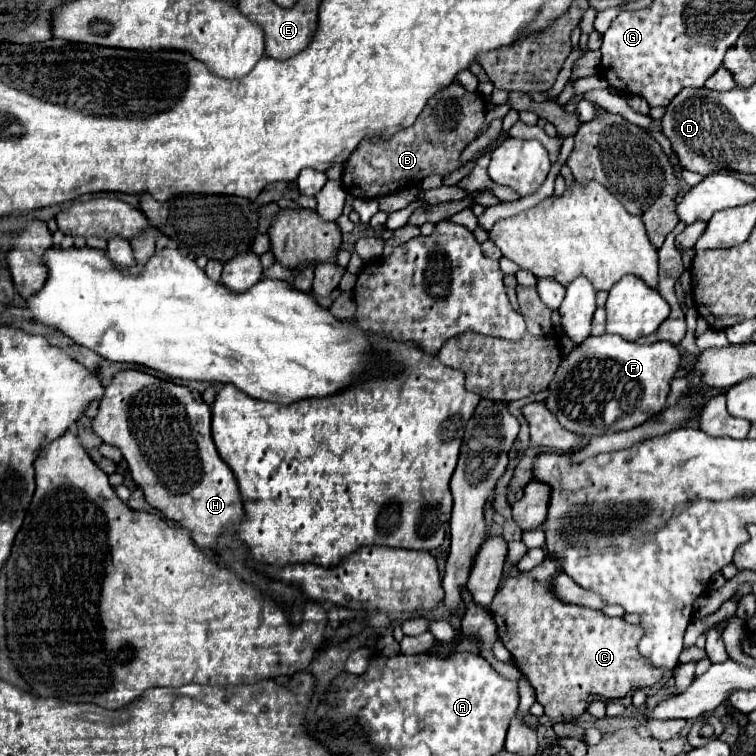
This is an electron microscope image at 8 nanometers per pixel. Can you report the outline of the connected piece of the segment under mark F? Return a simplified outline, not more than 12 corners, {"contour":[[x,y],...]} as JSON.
{"contour":[[588,337],[546,409],[582,437],[662,411],[680,351]]}

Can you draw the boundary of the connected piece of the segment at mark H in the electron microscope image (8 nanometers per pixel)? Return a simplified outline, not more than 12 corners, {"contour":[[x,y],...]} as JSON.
{"contour":[[118,371],[94,433],[146,501],[218,553],[244,519],[210,407]]}

